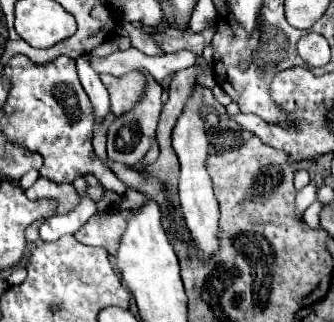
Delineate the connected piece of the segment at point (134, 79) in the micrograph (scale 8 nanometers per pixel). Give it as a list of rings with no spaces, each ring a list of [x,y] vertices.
[[[131,71],[123,77],[101,74],[100,79],[109,91],[113,115],[123,115],[123,111],[129,111],[139,101],[139,95],[143,95],[145,81],[139,71]]]

